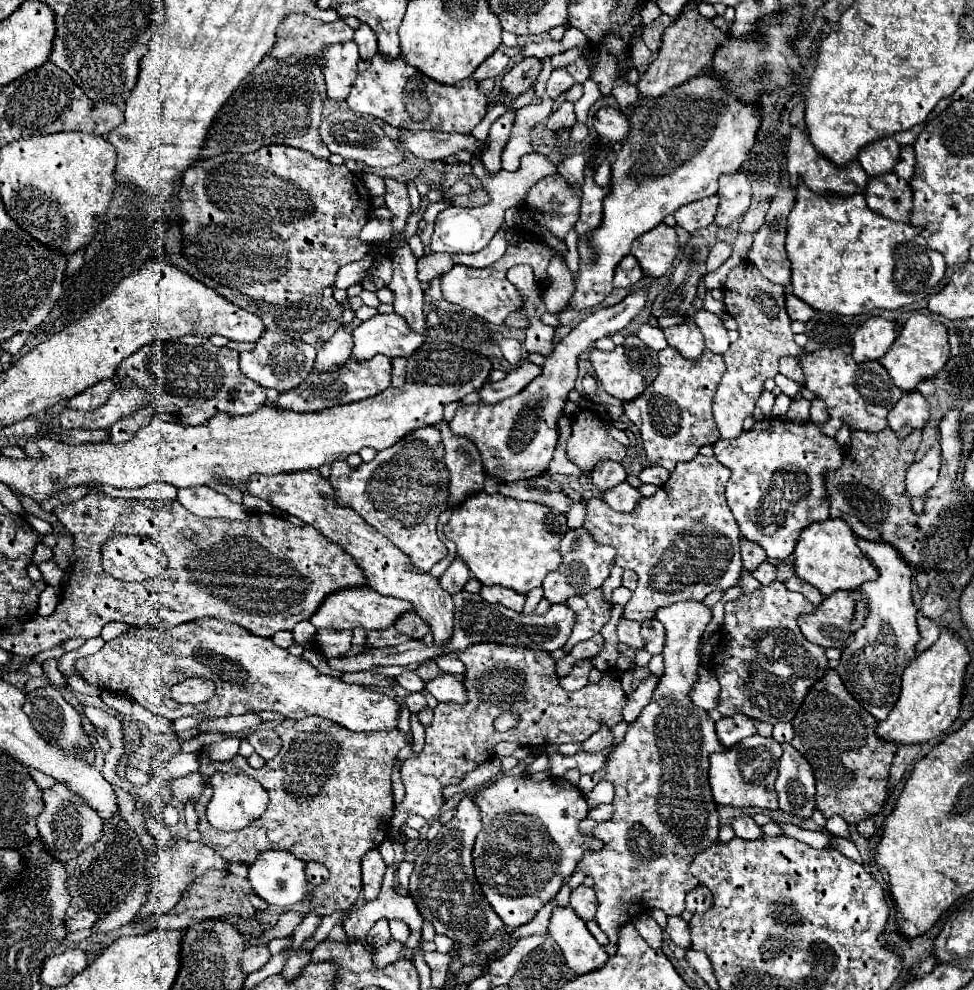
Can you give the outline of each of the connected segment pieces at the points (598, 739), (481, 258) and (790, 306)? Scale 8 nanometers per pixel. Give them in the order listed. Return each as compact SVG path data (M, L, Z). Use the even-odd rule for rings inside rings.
M601 725L599 731L595 731L585 743L583 743L583 751L597 751L597 749L603 749L607 745L611 745L613 741L613 733L607 725Z
M507 225L503 229L499 229L499 233L491 239L491 243L481 249L479 253L471 253L471 255L453 255L453 263L461 263L467 267L489 267L491 263L495 263L507 247L507 241L503 239L503 231L507 229Z
M787 293L785 295L785 305L787 305L787 313L791 319L797 319L797 321L805 321L805 319L811 319L815 315L815 309L811 309L807 303L803 303L799 297L795 297L793 293Z

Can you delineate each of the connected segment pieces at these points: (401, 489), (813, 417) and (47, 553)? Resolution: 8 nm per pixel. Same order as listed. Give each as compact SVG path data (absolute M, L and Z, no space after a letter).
M431 425L415 429L415 433L379 451L373 461L361 463L357 469L347 461L331 465L329 481L335 487L337 503L353 507L369 525L409 555L413 565L421 571L429 571L447 557L447 547L435 529L449 499L449 471L443 463L443 455L441 431L437 425Z
M821 399L819 403L815 403L814 411L810 411L810 421L813 423L823 423L829 419L829 413L827 413L827 407Z
M41 537L41 541L37 543L37 547L35 547L35 555L33 555L33 563L35 565L39 565L41 561L47 561L47 559L51 559L53 557L53 551L43 543L43 537Z

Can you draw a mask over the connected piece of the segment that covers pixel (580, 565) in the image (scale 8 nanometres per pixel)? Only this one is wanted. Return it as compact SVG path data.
M581 527L581 529L569 529L565 533L559 553L563 557L563 563L559 565L559 569L551 571L543 579L543 597L547 597L551 603L565 603L571 595L583 595L589 589L601 587L603 581L609 577L609 567L615 557L615 547L597 543L591 537L591 533L585 527Z

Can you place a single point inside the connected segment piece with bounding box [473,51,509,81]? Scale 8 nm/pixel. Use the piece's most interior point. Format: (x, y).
(492, 66)

